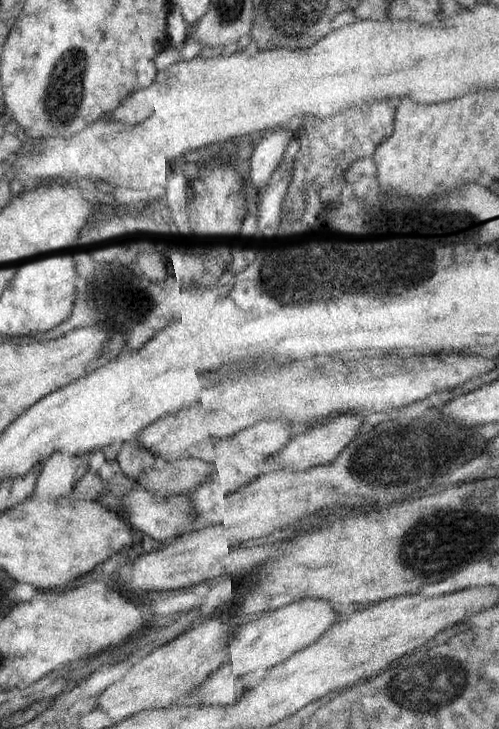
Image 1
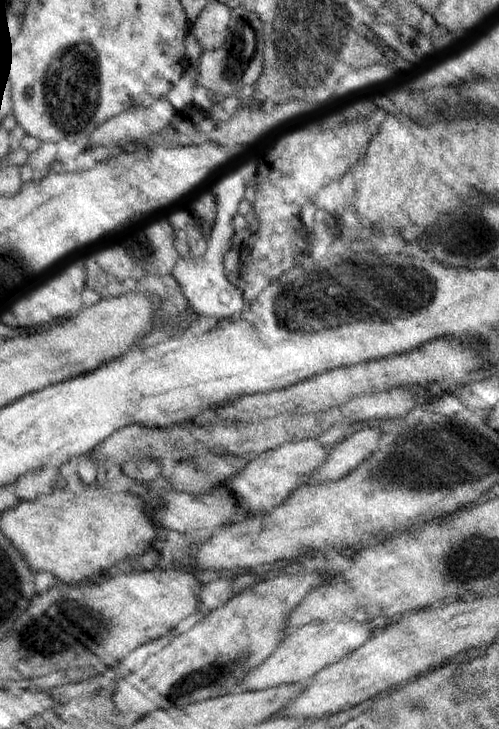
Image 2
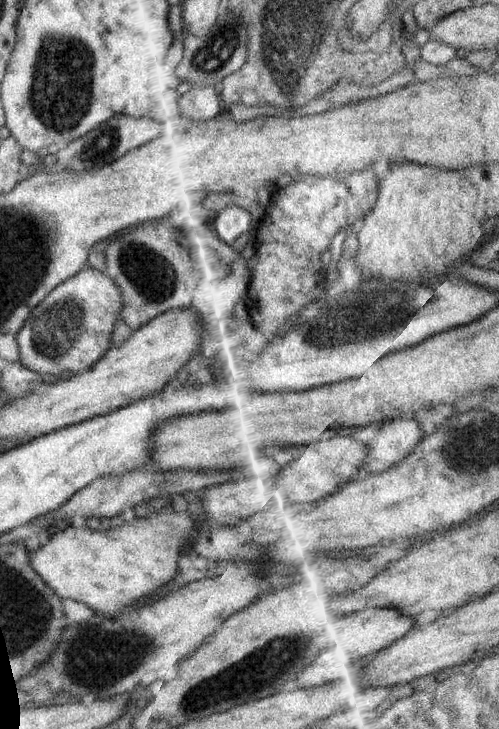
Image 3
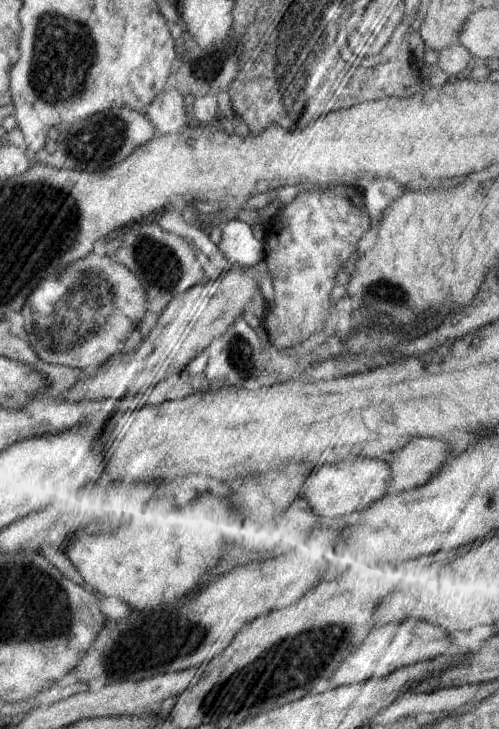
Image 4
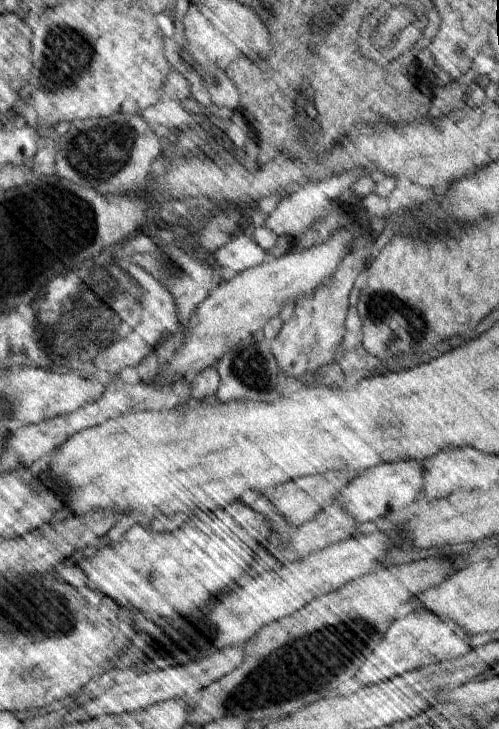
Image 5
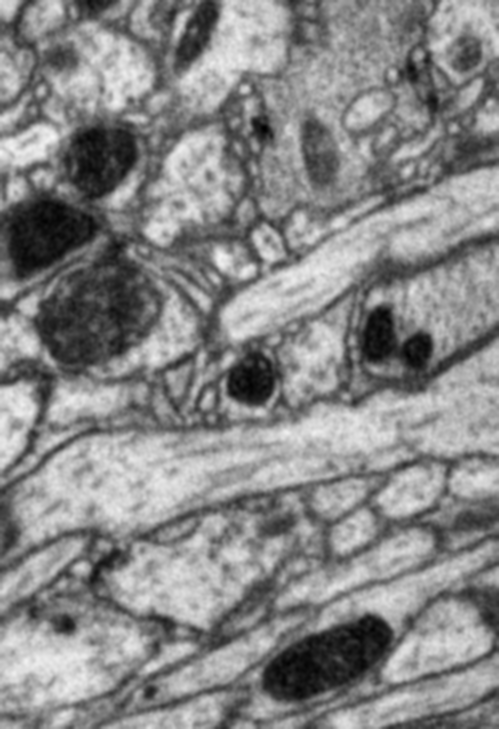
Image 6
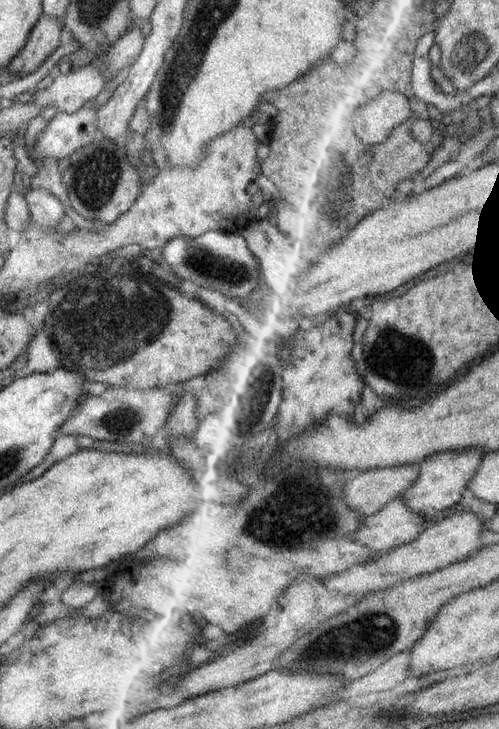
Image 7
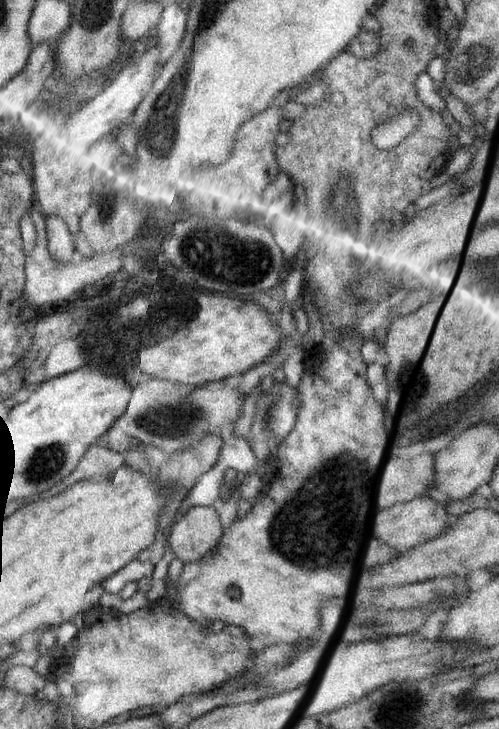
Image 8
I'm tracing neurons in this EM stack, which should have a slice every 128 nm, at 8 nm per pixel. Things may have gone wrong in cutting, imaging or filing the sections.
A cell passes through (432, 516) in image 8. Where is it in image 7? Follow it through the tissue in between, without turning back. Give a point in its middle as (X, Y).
(396, 525)

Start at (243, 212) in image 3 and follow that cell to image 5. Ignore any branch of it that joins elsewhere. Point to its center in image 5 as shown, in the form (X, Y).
(240, 254)

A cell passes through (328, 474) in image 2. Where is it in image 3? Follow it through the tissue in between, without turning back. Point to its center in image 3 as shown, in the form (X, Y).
(396, 441)

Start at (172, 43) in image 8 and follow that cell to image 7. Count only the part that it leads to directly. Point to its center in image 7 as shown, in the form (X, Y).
(114, 119)

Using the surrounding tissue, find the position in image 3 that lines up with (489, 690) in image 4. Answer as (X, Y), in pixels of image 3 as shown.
(487, 674)

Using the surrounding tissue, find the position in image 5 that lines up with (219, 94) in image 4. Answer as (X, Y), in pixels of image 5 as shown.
(224, 95)

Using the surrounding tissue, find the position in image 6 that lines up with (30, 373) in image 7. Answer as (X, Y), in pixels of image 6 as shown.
(32, 367)

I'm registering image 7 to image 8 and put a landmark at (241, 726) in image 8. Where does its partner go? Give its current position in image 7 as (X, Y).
(222, 720)

